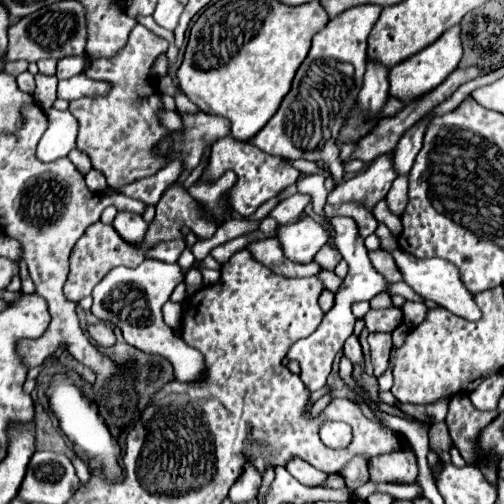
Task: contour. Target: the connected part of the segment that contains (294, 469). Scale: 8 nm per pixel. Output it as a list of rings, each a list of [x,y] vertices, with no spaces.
[[[292,458],[288,464],[286,464],[286,470],[298,480],[302,482],[304,486],[310,486],[310,488],[318,488],[318,486],[324,486],[324,482],[328,480],[328,474],[324,474],[322,470],[314,468],[312,464],[300,460],[300,458]]]

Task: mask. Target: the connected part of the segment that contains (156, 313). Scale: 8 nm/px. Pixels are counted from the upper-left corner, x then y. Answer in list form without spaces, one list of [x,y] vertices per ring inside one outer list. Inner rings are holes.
[[[152,258],[144,260],[138,268],[118,266],[108,272],[102,282],[92,290],[92,314],[98,320],[112,322],[114,326],[118,326],[130,346],[170,360],[176,378],[180,378],[182,382],[196,382],[204,372],[204,356],[184,344],[182,338],[174,338],[172,330],[162,320],[162,306],[182,280],[184,272],[178,264],[168,264]]]

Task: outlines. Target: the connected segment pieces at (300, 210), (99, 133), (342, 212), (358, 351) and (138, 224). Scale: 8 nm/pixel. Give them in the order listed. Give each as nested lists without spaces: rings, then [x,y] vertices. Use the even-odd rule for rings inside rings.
[[[296,192],[296,194],[284,198],[282,202],[278,202],[268,216],[274,218],[278,224],[288,224],[288,222],[292,222],[292,220],[298,220],[298,218],[304,214],[304,208],[306,208],[310,202],[312,202],[310,196]]]
[[[136,24],[120,56],[114,56],[112,60],[94,60],[86,70],[90,78],[112,82],[110,94],[70,102],[70,112],[80,124],[78,148],[90,156],[92,166],[106,176],[108,186],[112,188],[148,178],[168,164],[168,160],[152,154],[156,140],[160,140],[160,136],[164,136],[168,130],[160,126],[156,118],[156,110],[162,108],[162,102],[158,96],[154,96],[158,90],[156,80],[150,76],[150,66],[158,54],[166,50],[168,42],[164,38],[152,34],[142,24]]]
[[[326,204],[324,212],[328,219],[334,216],[352,216],[360,228],[360,236],[368,236],[376,230],[376,218],[372,212],[368,212],[366,208],[362,208],[360,204],[341,204],[330,205]]]
[[[350,336],[344,344],[344,356],[352,362],[352,364],[358,364],[358,366],[364,366],[364,354],[362,354],[362,346],[358,342],[356,336]]]
[[[118,212],[116,218],[114,218],[114,222],[112,222],[112,226],[116,228],[116,232],[124,240],[128,240],[132,244],[140,242],[144,238],[146,228],[148,228],[146,222],[144,222],[144,218],[140,214],[136,214],[136,212]]]

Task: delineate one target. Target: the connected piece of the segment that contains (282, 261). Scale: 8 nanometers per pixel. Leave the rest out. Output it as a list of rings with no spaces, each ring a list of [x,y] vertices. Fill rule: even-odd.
[[[260,238],[250,242],[248,252],[262,262],[266,268],[270,268],[274,274],[282,274],[286,278],[302,278],[302,276],[314,276],[320,272],[320,266],[316,262],[310,264],[294,264],[288,260],[280,248],[280,242],[276,238]]]

